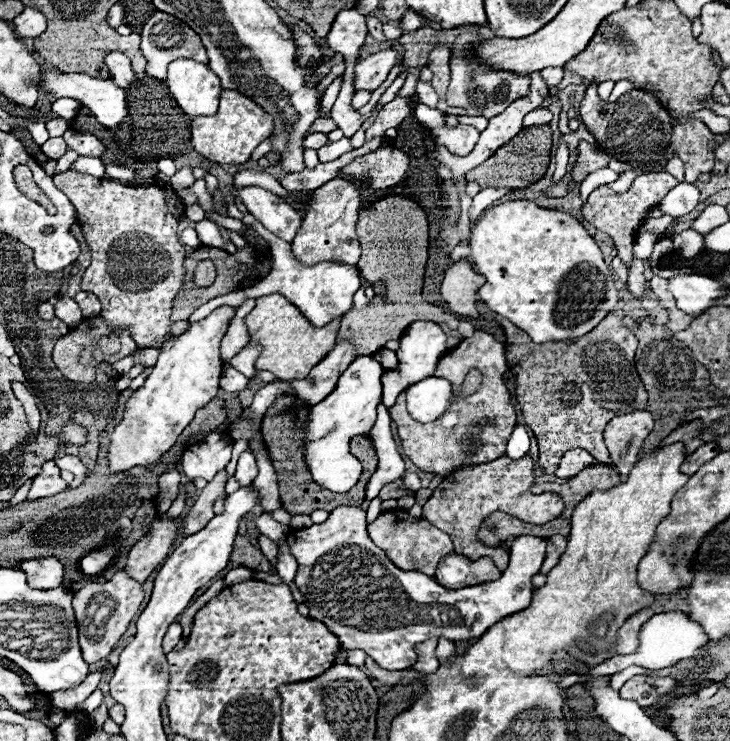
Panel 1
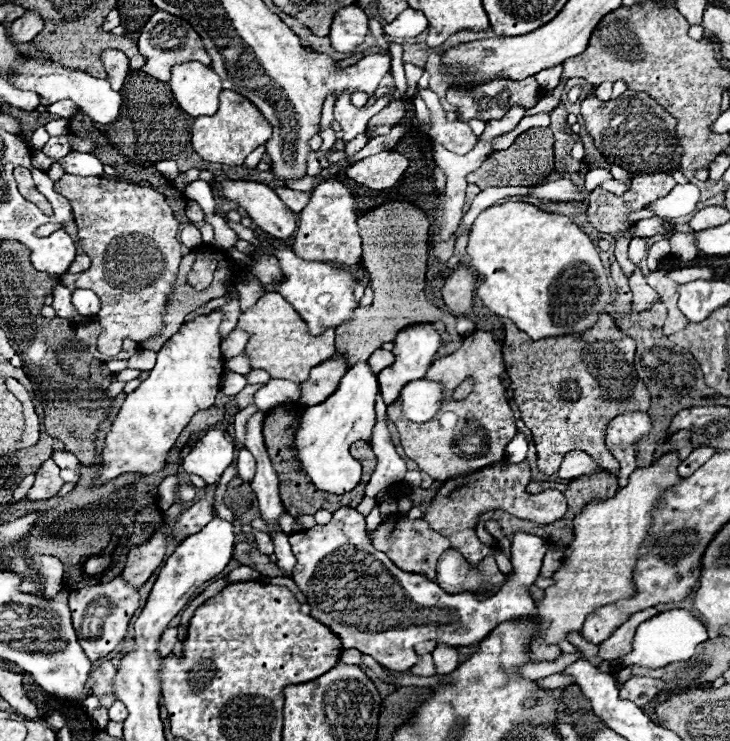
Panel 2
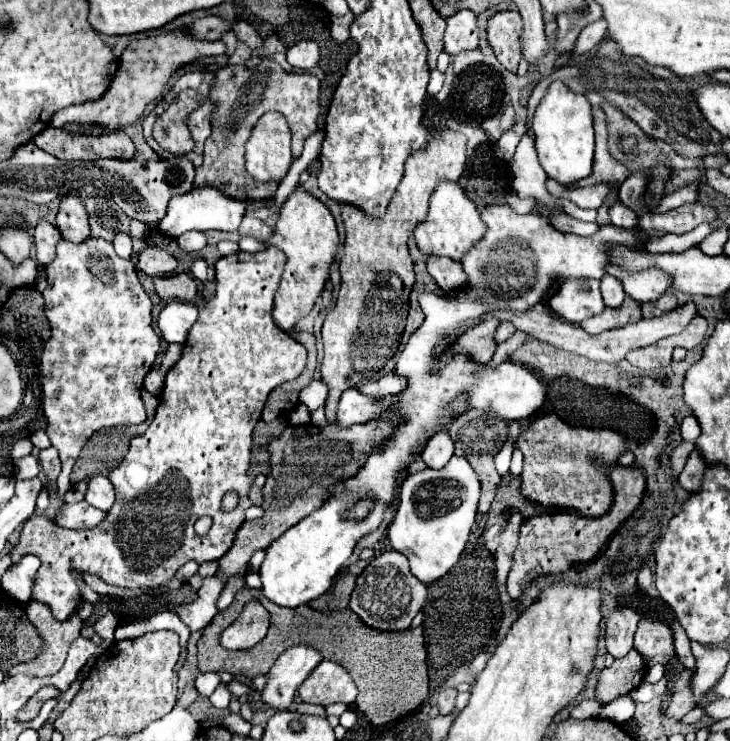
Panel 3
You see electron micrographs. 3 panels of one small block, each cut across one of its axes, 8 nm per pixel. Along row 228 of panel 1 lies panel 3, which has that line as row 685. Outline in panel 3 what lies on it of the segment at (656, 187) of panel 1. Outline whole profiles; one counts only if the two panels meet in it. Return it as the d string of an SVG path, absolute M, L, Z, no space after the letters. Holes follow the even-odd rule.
M632 650L626 658L616 660L612 668L600 672L596 698L600 702L610 702L616 696L632 692L642 682L644 672L646 672L644 660L640 658L640 654L636 654L636 650Z

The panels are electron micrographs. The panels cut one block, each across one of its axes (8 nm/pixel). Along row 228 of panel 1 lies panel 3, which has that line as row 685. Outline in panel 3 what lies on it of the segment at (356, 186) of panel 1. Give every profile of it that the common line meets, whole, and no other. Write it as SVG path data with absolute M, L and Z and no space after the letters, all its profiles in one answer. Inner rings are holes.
M322 660L298 686L298 696L302 698L302 702L318 706L328 706L336 702L352 706L356 702L358 690L352 676L340 664Z

